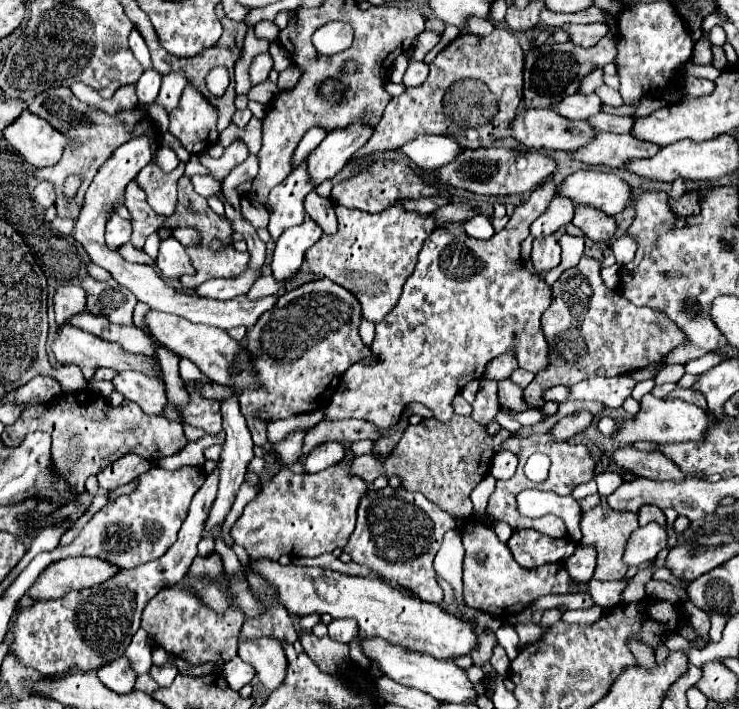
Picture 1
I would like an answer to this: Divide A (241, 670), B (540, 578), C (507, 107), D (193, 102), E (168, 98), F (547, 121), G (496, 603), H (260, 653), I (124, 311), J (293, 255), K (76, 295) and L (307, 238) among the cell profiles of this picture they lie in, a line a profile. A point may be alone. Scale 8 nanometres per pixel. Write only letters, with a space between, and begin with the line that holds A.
A
B G
C
D
E
F
H
I
J L
K

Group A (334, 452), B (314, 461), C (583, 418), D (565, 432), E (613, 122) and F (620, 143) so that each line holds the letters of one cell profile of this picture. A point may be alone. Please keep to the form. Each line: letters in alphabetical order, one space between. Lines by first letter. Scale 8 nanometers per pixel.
A B
C D
E
F

